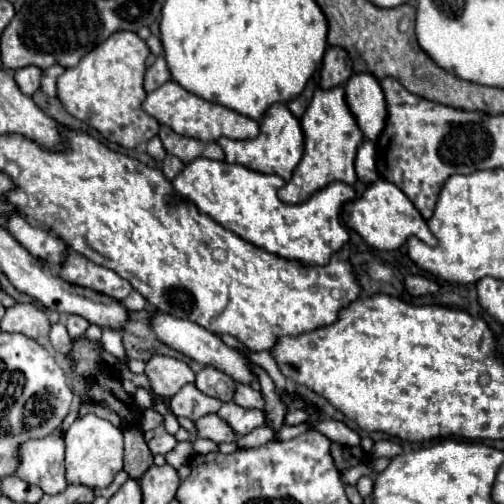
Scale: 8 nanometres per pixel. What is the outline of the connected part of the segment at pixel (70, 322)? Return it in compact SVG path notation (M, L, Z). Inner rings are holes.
M68 315L68 317L66 317L66 329L68 329L68 333L70 333L72 339L82 337L88 325L90 325L90 323L88 323L84 317L80 317L80 315Z

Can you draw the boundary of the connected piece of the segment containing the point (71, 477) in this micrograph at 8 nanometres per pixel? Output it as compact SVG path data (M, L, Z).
M88 413L82 419L76 419L64 437L66 443L66 481L74 485L86 485L90 489L104 489L112 483L114 475L122 471L124 455L124 435L122 429L112 425L106 419L100 419Z

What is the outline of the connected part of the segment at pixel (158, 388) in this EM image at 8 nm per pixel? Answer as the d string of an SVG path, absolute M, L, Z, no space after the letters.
M154 355L146 363L146 375L150 377L152 393L162 399L170 399L184 385L194 383L194 371L184 361L166 355Z

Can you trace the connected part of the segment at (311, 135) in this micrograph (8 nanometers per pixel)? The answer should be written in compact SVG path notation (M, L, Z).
M334 87L326 91L316 89L306 113L300 119L300 125L304 129L304 157L294 169L292 179L278 191L280 199L284 203L302 203L334 181L354 185L354 159L358 147L364 141L364 135L346 103L344 87Z

